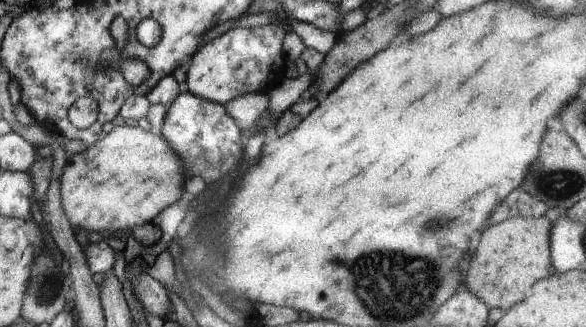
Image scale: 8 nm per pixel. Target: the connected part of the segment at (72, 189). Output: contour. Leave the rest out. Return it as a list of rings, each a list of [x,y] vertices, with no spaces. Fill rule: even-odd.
[[[115,126],[81,154],[67,159],[60,177],[61,206],[72,230],[82,229],[92,239],[96,236],[112,236],[115,233],[131,232],[135,226],[153,223],[165,208],[183,200],[185,195],[185,168],[181,158],[167,146],[167,140],[155,129],[145,130],[139,126]]]

